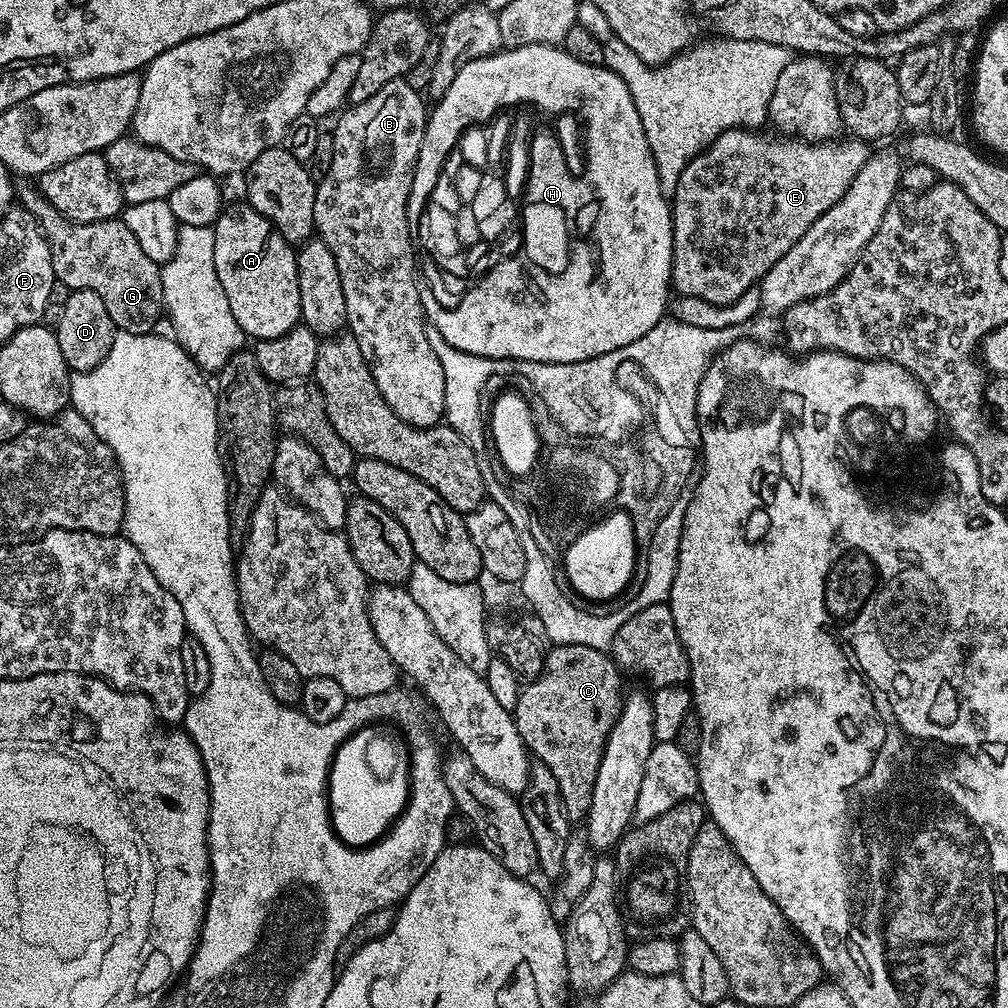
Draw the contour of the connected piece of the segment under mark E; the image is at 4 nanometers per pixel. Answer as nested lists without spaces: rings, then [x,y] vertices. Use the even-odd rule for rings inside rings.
[[[731,128],[722,133],[709,148],[698,153],[691,162],[682,170],[682,174],[676,183],[676,189],[670,194],[670,207],[672,210],[672,283],[671,287],[681,292],[681,297],[691,298],[701,304],[726,305],[735,304],[743,294],[751,288],[757,287],[765,274],[772,266],[804,234],[807,228],[826,211],[834,207],[847,188],[854,182],[855,175],[862,170],[863,164],[870,155],[869,145],[859,138],[833,138],[831,140],[821,140],[819,142],[809,142],[802,140],[798,136],[787,134],[772,134],[772,137],[763,136],[763,131],[749,130],[747,128]]]

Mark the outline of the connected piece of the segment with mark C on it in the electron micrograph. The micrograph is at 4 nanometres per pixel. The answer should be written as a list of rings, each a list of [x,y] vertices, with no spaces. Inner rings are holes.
[[[557,644],[549,647],[540,677],[523,685],[516,703],[514,715],[518,734],[529,753],[539,763],[546,765],[550,774],[554,774],[569,821],[583,821],[590,810],[594,778],[598,778],[598,766],[602,762],[608,735],[620,713],[622,703],[620,676],[622,677],[621,669],[608,652],[594,650],[590,646]]]

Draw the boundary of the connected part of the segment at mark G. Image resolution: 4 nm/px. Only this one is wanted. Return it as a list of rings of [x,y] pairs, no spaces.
[[[32,182],[17,183],[14,188],[14,196],[18,201],[19,207],[25,208],[27,212],[40,223],[40,229],[44,231],[44,237],[48,240],[48,245],[50,246],[50,258],[54,266],[54,274],[59,283],[65,284],[69,290],[78,288],[94,290],[94,294],[98,294],[102,298],[102,302],[106,302],[106,314],[110,314],[112,323],[116,325],[119,331],[129,332],[130,334],[149,334],[155,329],[152,327],[159,322],[160,316],[162,320],[162,313],[165,311],[164,295],[162,294],[162,278],[160,277],[161,265],[155,264],[153,260],[142,251],[142,246],[138,246],[138,238],[134,238],[134,234],[130,234],[130,226],[126,226],[123,219],[99,220],[98,222],[74,222],[70,218],[63,216],[58,210],[54,210],[54,206],[50,206],[50,202],[46,202],[46,198],[40,192],[39,187]]]

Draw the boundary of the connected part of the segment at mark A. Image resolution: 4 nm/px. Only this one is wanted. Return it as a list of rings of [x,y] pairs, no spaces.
[[[246,202],[231,204],[221,211],[211,227],[218,282],[222,282],[222,290],[226,290],[226,302],[230,302],[230,310],[245,337],[253,341],[278,338],[301,323],[297,249],[287,244],[258,210]]]

